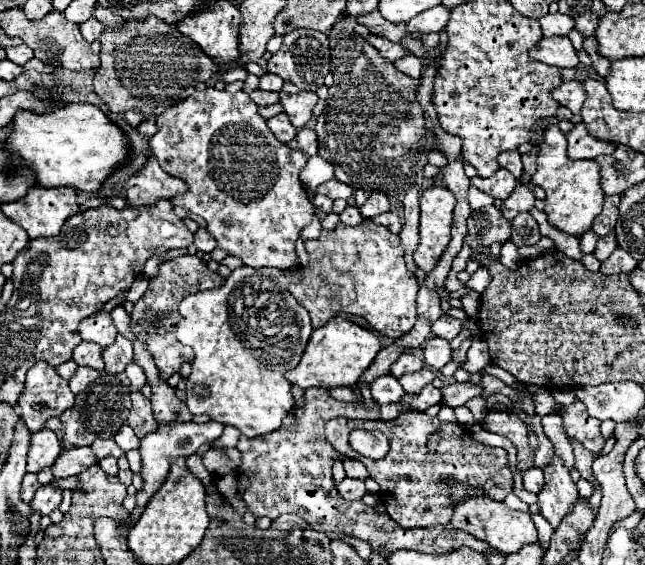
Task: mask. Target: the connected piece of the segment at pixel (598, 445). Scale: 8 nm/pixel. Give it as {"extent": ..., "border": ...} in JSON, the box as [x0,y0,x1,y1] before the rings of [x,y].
{"extent":[560,400,606,452],"border":[[[574,400],[568,406],[560,406],[560,416],[562,416],[562,428],[570,440],[580,442],[590,452],[602,450],[606,440],[598,430],[600,422],[596,418],[590,418],[590,414],[586,414],[586,406],[582,406],[582,402]]]}

